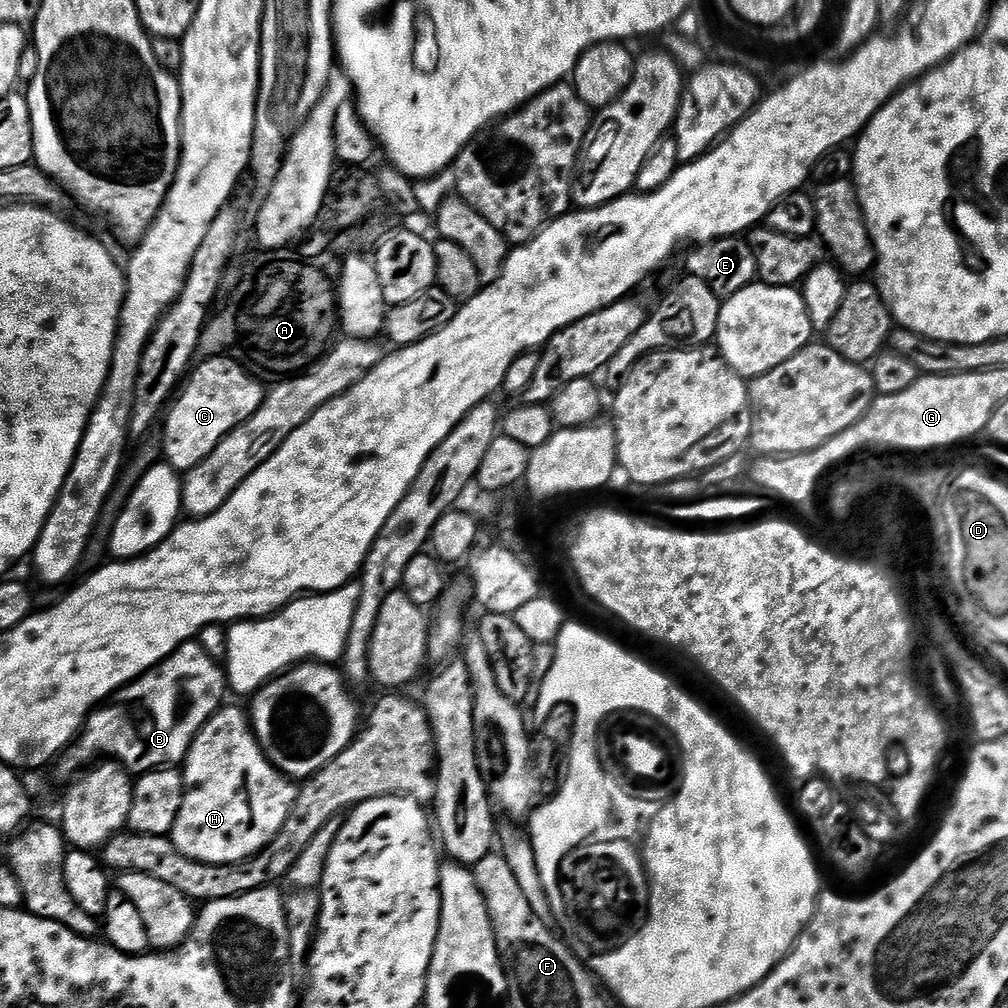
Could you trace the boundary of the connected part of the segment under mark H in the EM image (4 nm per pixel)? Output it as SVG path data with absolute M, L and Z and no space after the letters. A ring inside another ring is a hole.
M221 706L217 712L202 726L202 730L194 738L194 742L190 746L187 756L182 761L182 771L184 773L184 797L182 798L182 806L178 810L178 818L174 822L170 838L174 842L174 846L178 846L178 850L182 854L186 854L186 858L194 858L203 864L237 864L246 858L250 858L254 854L258 854L265 848L274 838L274 834L278 834L278 830L282 830L282 822L286 822L286 814L290 814L290 806L294 806L294 798L296 797L297 785L293 783L284 773L278 771L276 767L268 761L268 756L260 748L260 744L256 741L256 733L252 731L252 722L247 711L244 712L240 708L228 708L229 706Z

